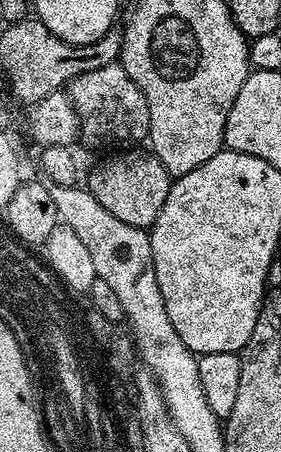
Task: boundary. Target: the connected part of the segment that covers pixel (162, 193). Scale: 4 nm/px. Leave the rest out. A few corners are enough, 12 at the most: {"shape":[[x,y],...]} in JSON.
{"shape":[[149,150],[100,166],[88,189],[116,219],[146,229],[172,178]]}

